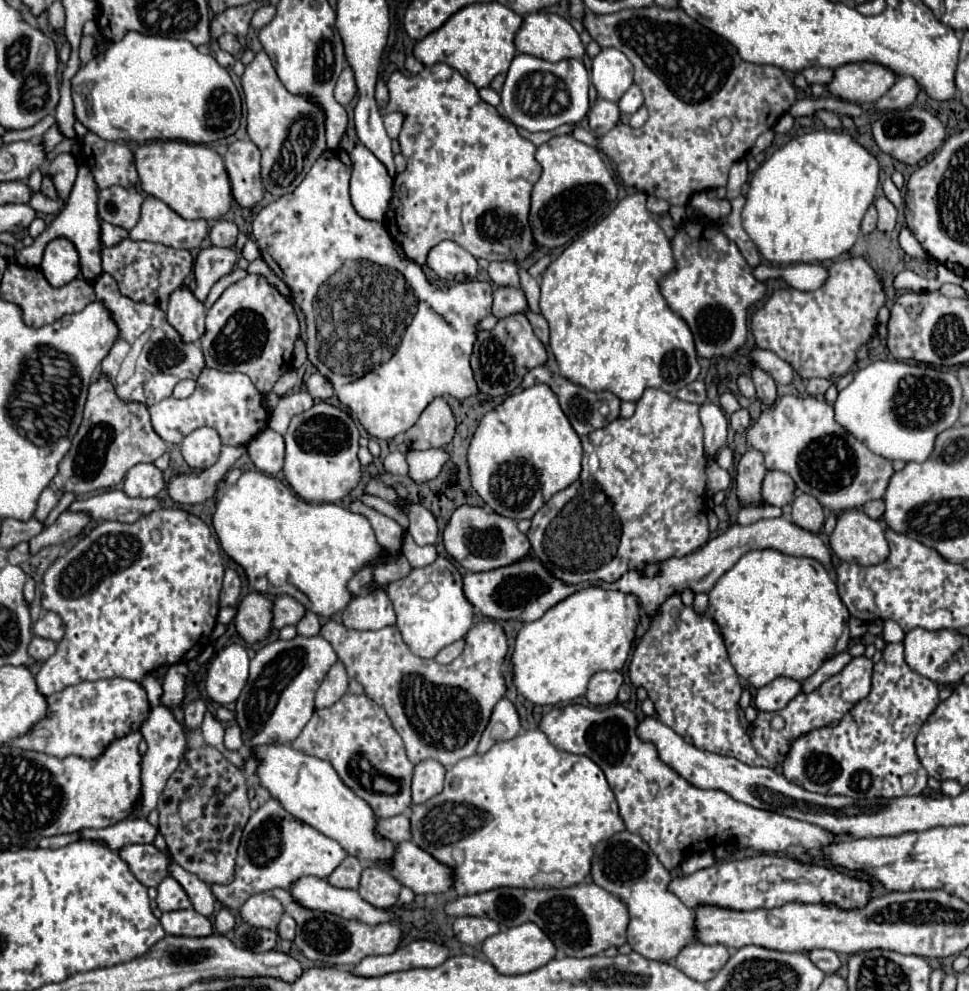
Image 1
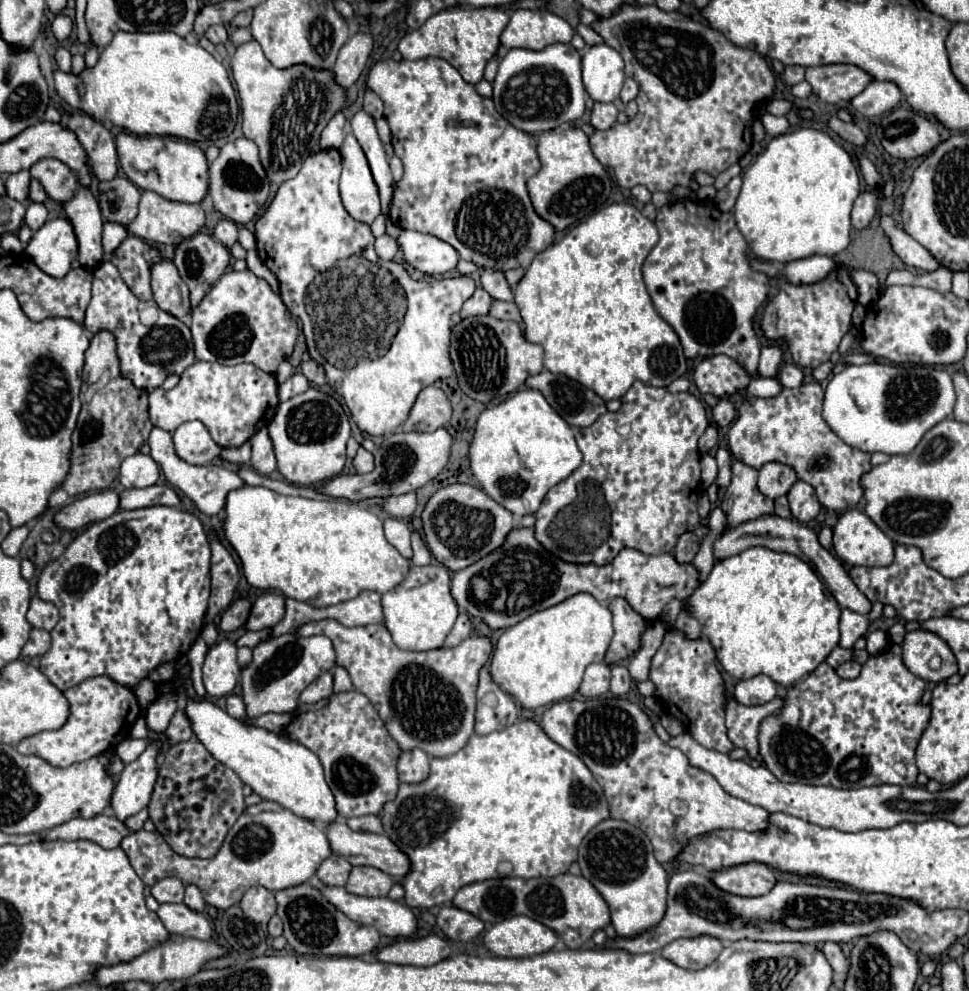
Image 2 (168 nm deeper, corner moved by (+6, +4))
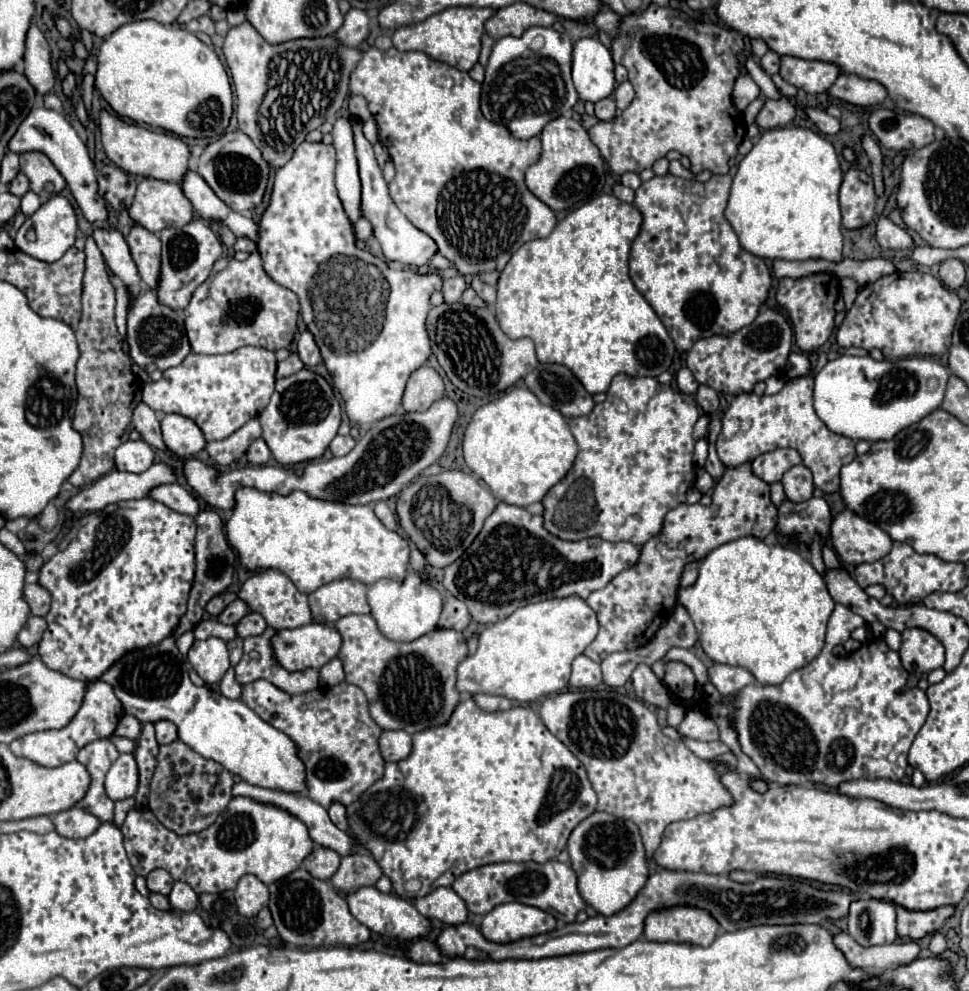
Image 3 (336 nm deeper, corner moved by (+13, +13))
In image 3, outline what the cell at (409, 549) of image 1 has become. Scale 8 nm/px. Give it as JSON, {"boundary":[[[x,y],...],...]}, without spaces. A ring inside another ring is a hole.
{"boundary":[[[376,502],[374,506],[374,514],[378,516],[378,520],[388,528],[388,530],[398,530],[398,518],[392,512],[392,508],[386,502]]]}

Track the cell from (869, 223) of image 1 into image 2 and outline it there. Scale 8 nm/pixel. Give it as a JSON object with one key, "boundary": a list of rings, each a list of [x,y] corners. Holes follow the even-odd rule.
{"boundary":[[[863,191],[859,193],[859,197],[853,203],[853,211],[851,211],[851,225],[855,229],[865,229],[871,219],[875,217],[879,207],[879,193],[877,191]]]}

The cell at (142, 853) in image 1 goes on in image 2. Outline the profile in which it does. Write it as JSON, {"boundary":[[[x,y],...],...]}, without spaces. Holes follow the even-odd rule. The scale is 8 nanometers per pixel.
{"boundary":[[[261,801],[247,807],[229,829],[221,849],[209,859],[181,857],[179,853],[173,853],[161,833],[145,829],[127,835],[121,841],[121,847],[129,855],[131,867],[145,885],[151,887],[165,877],[177,877],[183,881],[183,885],[197,885],[203,893],[205,903],[217,909],[237,905],[243,893],[253,885],[261,885],[269,891],[281,891],[301,885],[309,881],[321,861],[331,855],[329,841],[319,825],[311,823],[309,819],[297,817],[295,813],[273,801]]]}

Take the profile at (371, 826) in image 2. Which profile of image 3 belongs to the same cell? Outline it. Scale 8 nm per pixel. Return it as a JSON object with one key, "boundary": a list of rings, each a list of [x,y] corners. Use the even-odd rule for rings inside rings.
{"boundary":[[[332,804],[328,808],[328,814],[330,818],[334,820],[334,824],[338,824],[338,828],[342,830],[350,830],[350,824],[348,824],[348,814],[346,814],[346,808],[342,804]]]}

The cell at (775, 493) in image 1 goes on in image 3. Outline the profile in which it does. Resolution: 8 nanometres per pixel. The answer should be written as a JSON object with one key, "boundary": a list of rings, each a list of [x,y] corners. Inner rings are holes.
{"boundary":[[[778,448],[766,454],[760,454],[754,462],[752,462],[752,472],[754,476],[758,476],[760,480],[774,484],[782,480],[782,474],[786,470],[790,470],[792,466],[800,464],[802,458],[796,450],[792,448]]]}

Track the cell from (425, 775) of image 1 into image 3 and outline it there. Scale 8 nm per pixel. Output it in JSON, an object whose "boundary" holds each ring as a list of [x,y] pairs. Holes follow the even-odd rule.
{"boundary":[[[384,730],[380,736],[380,750],[386,762],[400,762],[412,754],[412,736],[398,730]]]}

